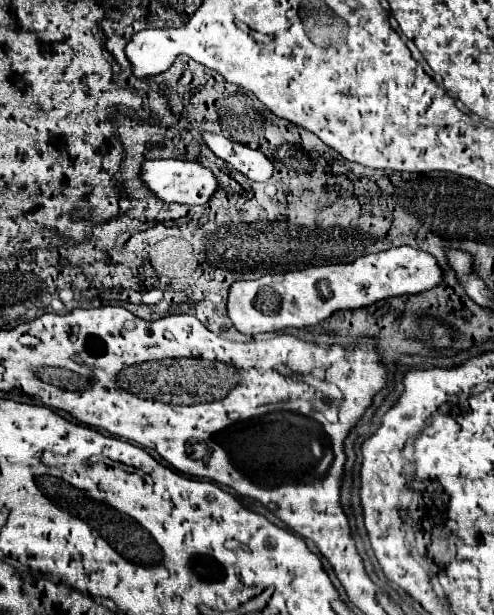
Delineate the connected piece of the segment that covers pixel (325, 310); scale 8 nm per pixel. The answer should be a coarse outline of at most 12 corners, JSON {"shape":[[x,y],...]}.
{"shape":[[401,246],[235,282],[243,334],[315,326],[419,294],[437,260]]}

